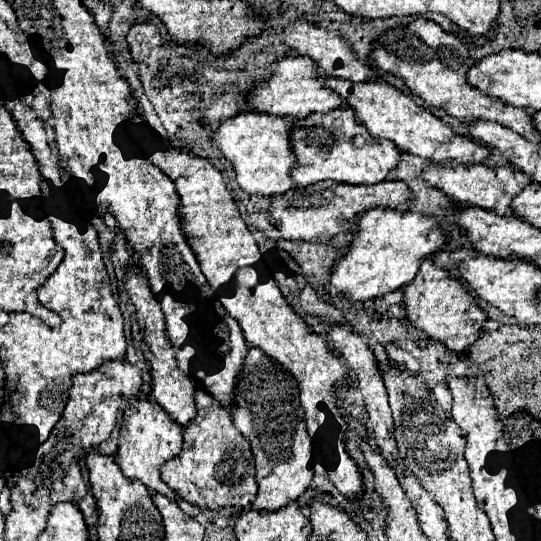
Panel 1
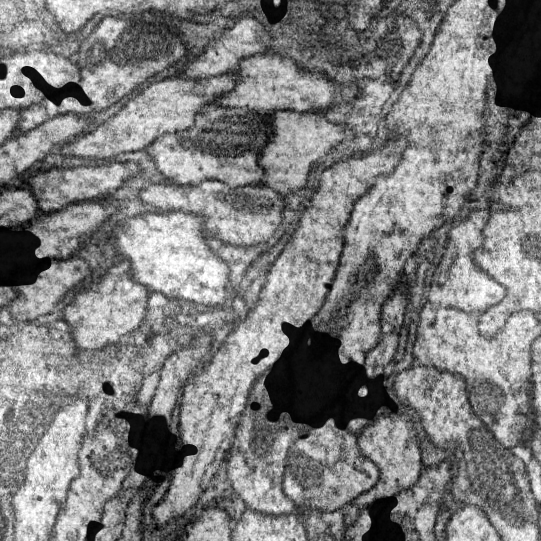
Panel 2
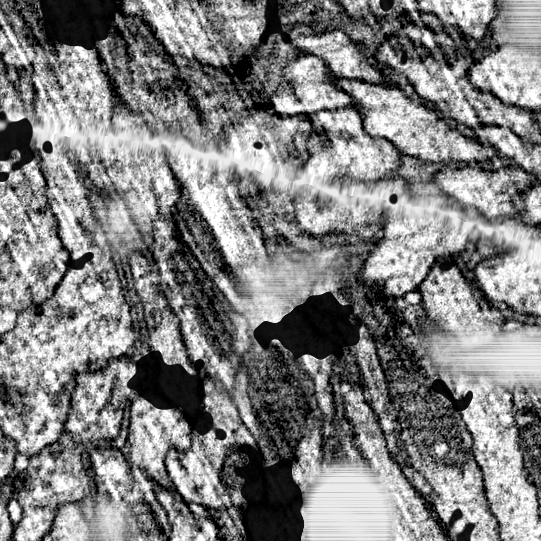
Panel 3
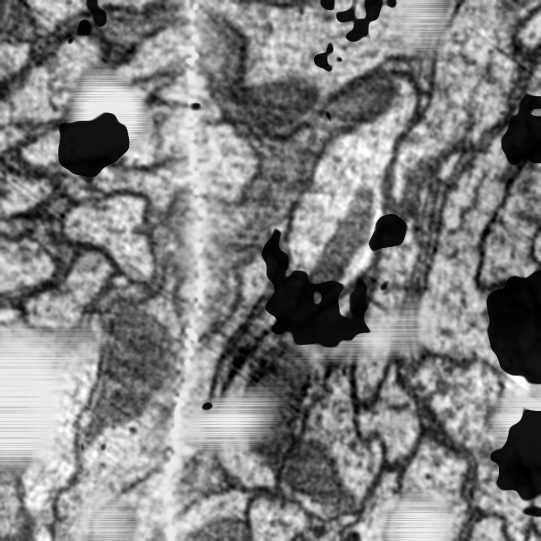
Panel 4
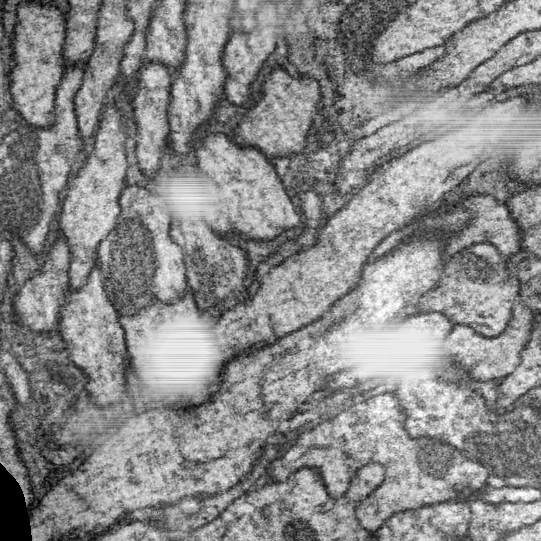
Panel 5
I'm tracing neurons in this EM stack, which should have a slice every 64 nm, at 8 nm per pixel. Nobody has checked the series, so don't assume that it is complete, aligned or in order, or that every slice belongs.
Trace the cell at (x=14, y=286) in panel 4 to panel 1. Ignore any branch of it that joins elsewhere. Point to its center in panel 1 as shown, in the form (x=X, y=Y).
(x=510, y=285)

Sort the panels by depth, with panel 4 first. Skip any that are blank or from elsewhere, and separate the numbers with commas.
4, 3, 1, 2, 5

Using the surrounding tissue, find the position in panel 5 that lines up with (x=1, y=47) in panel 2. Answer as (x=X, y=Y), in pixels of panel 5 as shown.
(x=1, y=48)

